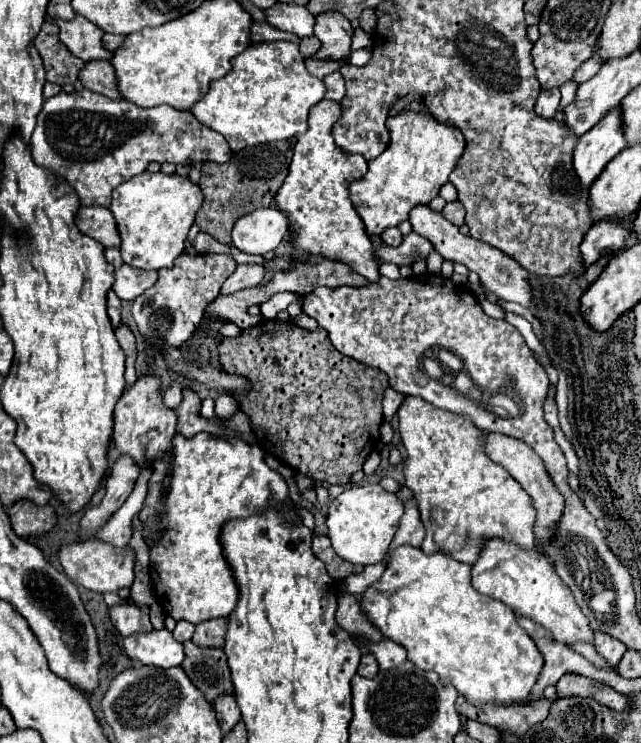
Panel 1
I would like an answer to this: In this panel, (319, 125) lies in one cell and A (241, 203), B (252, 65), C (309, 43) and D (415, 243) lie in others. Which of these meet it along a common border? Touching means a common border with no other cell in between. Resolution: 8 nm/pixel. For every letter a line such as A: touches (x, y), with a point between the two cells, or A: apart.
A: touches (287, 171)
B: touches (307, 118)
C: apart
D: touches (374, 258)

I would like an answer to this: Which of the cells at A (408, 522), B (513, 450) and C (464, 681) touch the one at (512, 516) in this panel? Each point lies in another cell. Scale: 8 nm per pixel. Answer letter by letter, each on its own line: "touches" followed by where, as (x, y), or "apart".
A: touches (420, 519)
B: touches (517, 482)
C: touches (446, 555)

